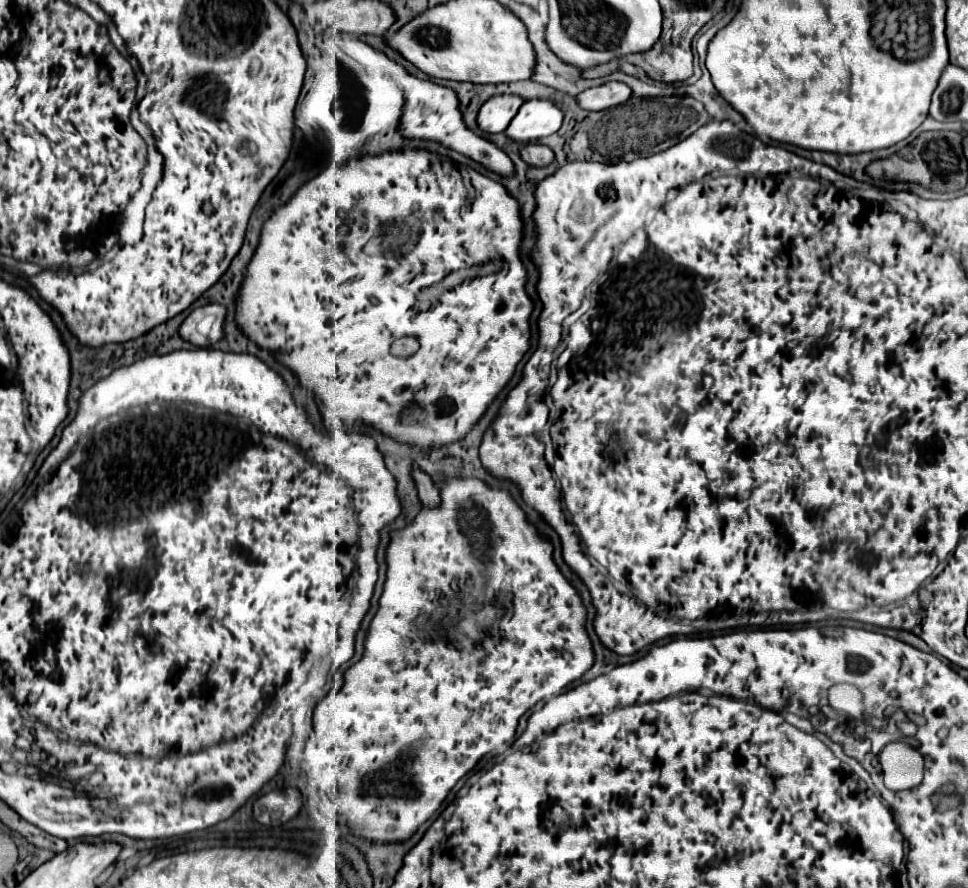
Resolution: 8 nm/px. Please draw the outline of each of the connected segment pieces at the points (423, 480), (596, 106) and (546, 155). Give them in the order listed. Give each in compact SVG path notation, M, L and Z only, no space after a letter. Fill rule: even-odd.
M417 467L413 469L413 477L415 477L417 489L419 489L419 499L421 499L423 507L437 507L439 505L439 489L437 489L437 485L423 471L419 471Z
M607 81L599 87L591 87L587 91L583 91L577 101L583 109L587 111L601 111L601 109L609 109L615 105L621 105L629 99L631 89L621 83L621 81Z
M529 143L529 145L521 147L519 153L521 153L521 159L525 163L535 165L535 167L545 167L555 159L551 149L547 145L541 145L541 143Z

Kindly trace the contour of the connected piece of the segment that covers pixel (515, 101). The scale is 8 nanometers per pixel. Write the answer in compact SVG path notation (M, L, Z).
M495 95L479 109L477 123L485 133L503 133L521 105L523 99L519 95Z

